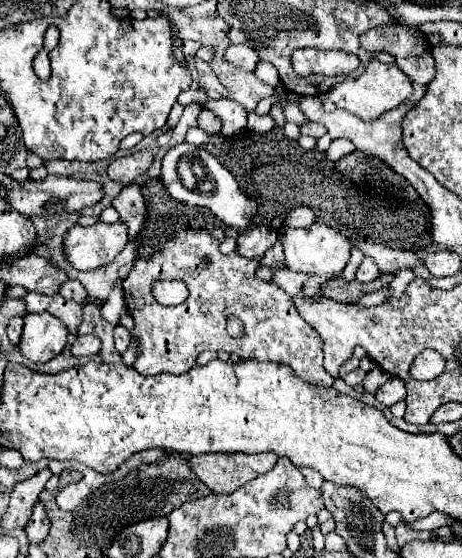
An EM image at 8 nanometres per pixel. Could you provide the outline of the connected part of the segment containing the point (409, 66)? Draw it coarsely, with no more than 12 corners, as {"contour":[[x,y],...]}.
{"contour":[[399,23],[359,37],[365,51],[385,51],[419,85],[435,77],[425,35]]}

